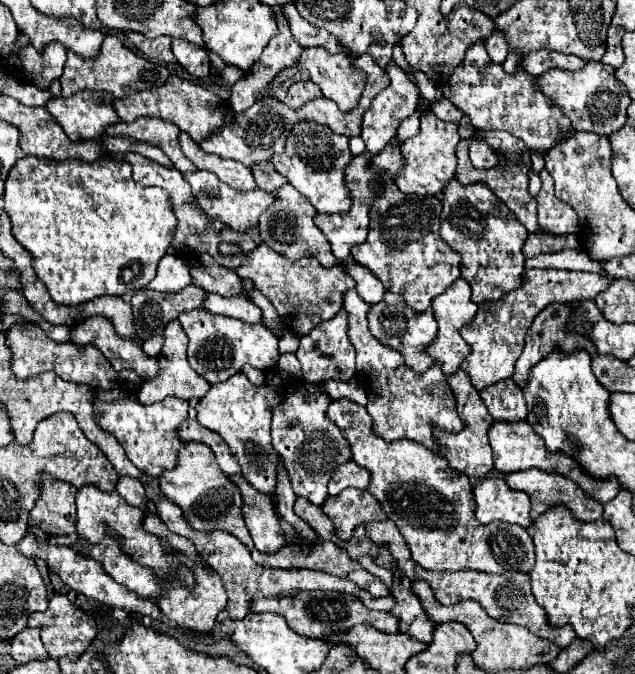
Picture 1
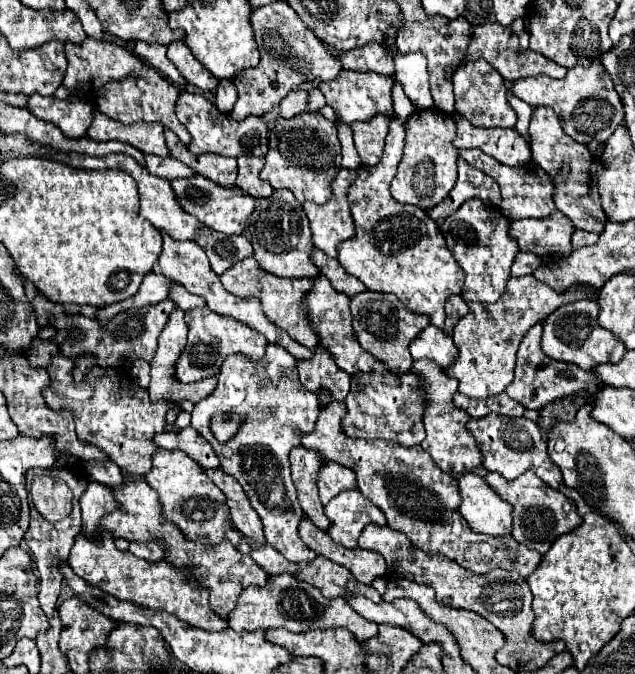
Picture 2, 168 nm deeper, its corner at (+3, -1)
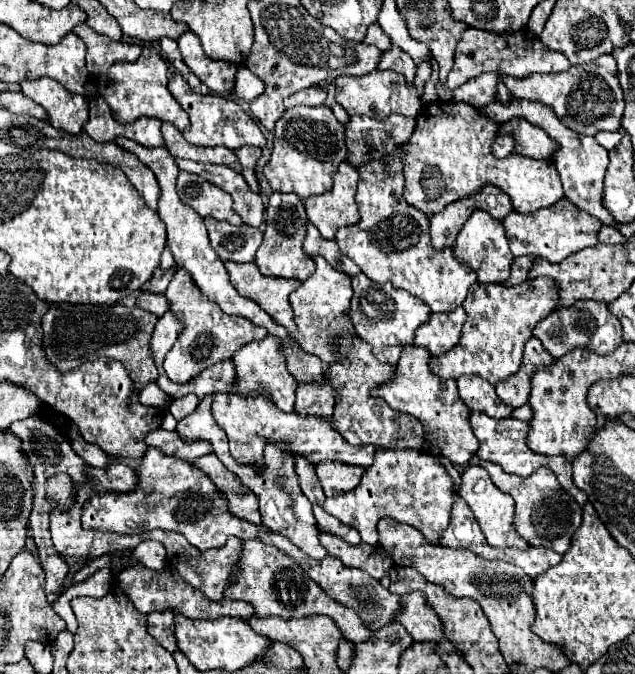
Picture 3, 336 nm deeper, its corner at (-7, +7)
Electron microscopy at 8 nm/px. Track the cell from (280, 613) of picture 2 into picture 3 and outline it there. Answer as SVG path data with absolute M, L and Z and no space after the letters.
M245 540L243 554L237 564L239 572L231 576L231 586L223 592L227 600L245 600L255 606L255 616L279 616L279 618L303 618L313 614L323 614L335 620L345 640L363 642L371 636L371 630L361 622L355 610L347 610L347 606L339 606L339 602L331 600L309 576L307 572L293 560L287 558L279 548L259 542Z

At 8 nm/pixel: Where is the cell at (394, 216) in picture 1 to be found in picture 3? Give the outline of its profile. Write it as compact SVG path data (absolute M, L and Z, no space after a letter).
M401 146L387 154L387 158L371 160L357 168L359 188L355 202L361 220L351 228L339 228L335 242L367 278L379 284L391 282L395 288L411 292L433 312L453 312L463 304L471 284L477 282L477 274L467 264L457 262L451 250L433 250L429 240L429 216L403 200L405 179L399 154Z

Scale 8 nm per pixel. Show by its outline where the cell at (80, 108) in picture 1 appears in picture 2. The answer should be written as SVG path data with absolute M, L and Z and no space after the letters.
M39 94L29 96L27 108L33 110L33 114L39 120L59 126L67 138L85 136L85 130L91 126L93 114L97 110L93 102L81 100L77 96L69 96L67 100L57 100L53 96L39 96Z

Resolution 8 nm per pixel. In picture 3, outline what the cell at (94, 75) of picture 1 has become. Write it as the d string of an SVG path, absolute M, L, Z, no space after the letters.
M79 24L73 32L85 42L87 46L87 70L93 78L107 74L107 70L115 62L135 62L141 54L141 46L115 42L103 34L97 34L87 24Z

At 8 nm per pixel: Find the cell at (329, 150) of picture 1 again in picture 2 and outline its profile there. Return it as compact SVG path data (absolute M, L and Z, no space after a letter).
M319 112L297 114L289 120L277 118L269 132L269 152L265 156L265 166L261 178L267 180L275 190L287 188L295 198L303 202L323 204L331 198L331 182L341 170L341 144L337 140L337 126L323 118Z

